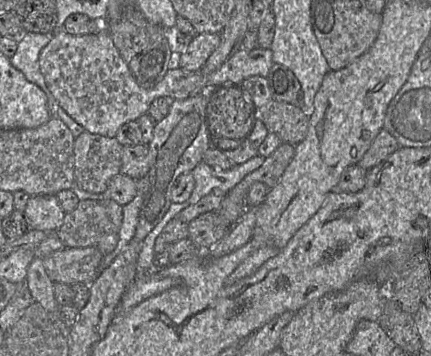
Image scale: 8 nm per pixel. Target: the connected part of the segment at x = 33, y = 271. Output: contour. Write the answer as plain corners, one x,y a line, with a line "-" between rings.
34,258
28,266
26,275
28,287
34,302
50,312
58,312
60,306
54,296
54,282
49,278
43,259

